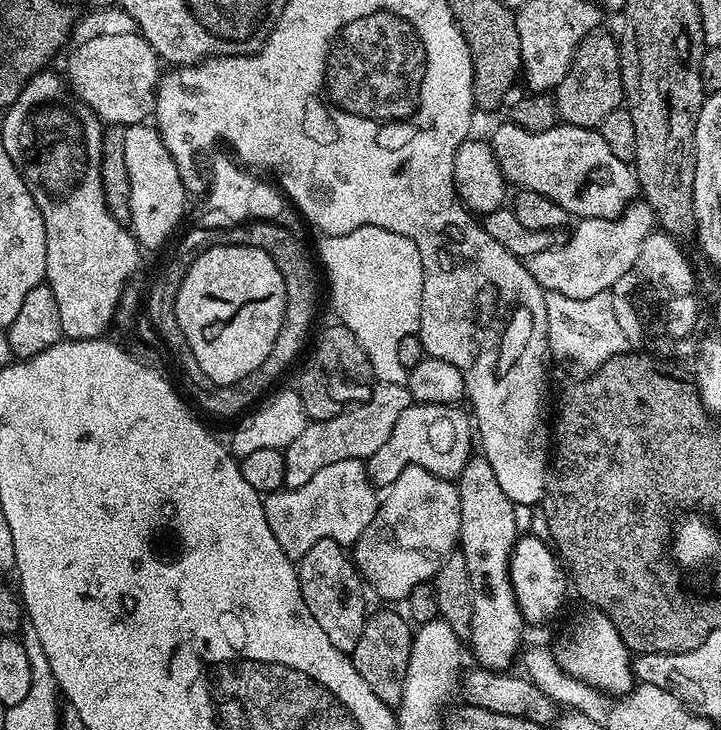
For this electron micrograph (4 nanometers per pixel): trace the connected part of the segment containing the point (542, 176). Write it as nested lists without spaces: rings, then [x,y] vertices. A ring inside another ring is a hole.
[[[558,122],[550,130],[531,132],[519,128],[514,123],[500,124],[492,132],[490,145],[496,155],[501,174],[509,185],[525,192],[549,196],[562,210],[568,212],[569,217],[583,218],[610,218],[615,220],[627,210],[628,205],[637,199],[640,184],[636,180],[633,165],[629,161],[618,158],[606,146],[599,130],[594,128],[579,128],[573,124]]]

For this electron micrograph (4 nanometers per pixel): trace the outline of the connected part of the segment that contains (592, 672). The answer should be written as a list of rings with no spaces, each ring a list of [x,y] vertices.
[[[589,609],[576,621],[554,648],[559,665],[572,677],[587,682],[608,696],[621,696],[635,687],[631,649],[622,642],[613,620],[600,609]]]

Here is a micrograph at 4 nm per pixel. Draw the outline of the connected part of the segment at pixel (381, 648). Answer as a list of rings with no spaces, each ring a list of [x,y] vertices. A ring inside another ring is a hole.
[[[376,612],[373,616],[371,613],[362,626],[358,646],[354,646],[350,654],[354,670],[362,674],[366,686],[370,686],[370,690],[390,706],[399,705],[402,698],[402,686],[406,678],[406,666],[410,662],[414,635],[413,625],[401,613],[400,616],[396,612]]]

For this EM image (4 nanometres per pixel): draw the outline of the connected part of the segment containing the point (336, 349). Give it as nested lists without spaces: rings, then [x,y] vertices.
[[[333,322],[320,337],[317,335],[316,349],[308,361],[303,361],[304,369],[300,372],[298,391],[302,398],[302,406],[306,410],[309,421],[325,420],[342,414],[353,404],[367,400],[372,395],[374,377],[370,358],[366,358],[366,350],[354,338],[354,334],[344,324]]]

